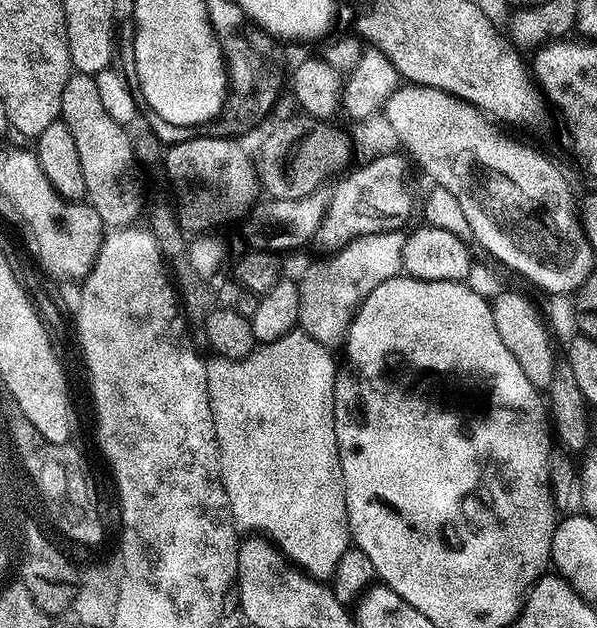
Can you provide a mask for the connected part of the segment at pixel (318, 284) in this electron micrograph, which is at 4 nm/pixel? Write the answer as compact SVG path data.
M403 230L399 231L379 231L363 235L357 239L352 239L344 247L335 248L325 259L320 259L317 263L312 263L304 271L304 276L299 276L300 285L300 321L299 330L305 331L307 335L314 337L316 341L329 349L336 349L345 342L348 326L352 323L352 318L356 315L356 310L360 308L360 302L378 285L387 279L394 279L401 274L404 262L402 261L402 251L406 235Z

